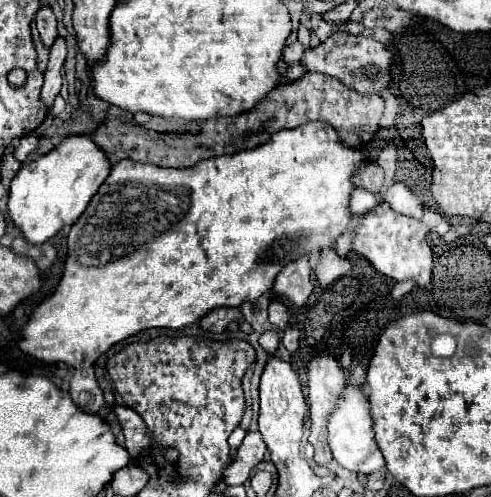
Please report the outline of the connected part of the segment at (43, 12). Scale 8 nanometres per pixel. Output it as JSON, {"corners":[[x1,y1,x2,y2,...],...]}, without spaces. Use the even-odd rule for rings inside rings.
{"corners":[[44,4,38,14,36,14,36,28,42,36,42,42,46,46,50,46,54,42,54,36,56,36,56,16,52,12,52,6,50,4]]}

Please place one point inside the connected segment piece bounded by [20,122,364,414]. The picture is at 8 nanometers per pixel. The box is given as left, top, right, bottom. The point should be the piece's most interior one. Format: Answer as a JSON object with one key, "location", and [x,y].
{"location":[231,223]}

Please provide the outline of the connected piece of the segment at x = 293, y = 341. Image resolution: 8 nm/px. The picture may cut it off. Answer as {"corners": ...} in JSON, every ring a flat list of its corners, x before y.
{"corners":[[288,326,284,330,282,337,284,348,286,348,288,352,296,352,296,348,298,348,298,338,300,338,300,332,298,332,298,329]]}

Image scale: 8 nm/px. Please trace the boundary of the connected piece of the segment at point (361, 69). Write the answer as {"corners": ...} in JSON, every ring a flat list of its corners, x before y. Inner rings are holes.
{"corners":[[336,30,330,38,326,38,320,46,308,48,302,56,302,64,310,72,322,72,328,76,334,76,342,80,344,86,354,88,362,94,378,94,390,86,390,66,394,62,394,52,374,36,362,36,362,34,350,34]]}

